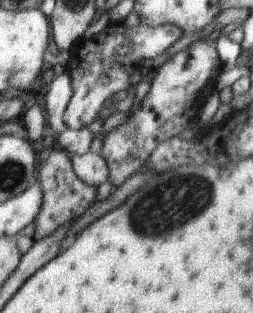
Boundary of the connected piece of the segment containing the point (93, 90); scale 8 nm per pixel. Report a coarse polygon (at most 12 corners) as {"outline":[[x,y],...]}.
{"outline":[[109,23],[69,49],[67,128],[95,121],[130,90],[139,59],[153,59],[185,33]]}

